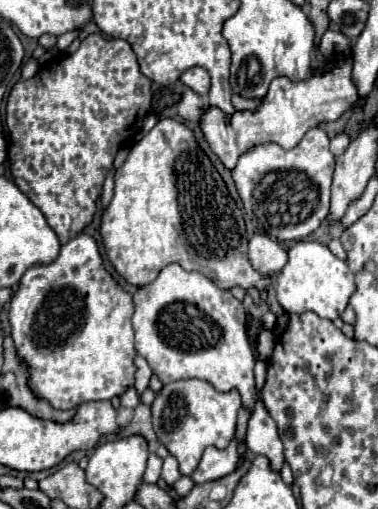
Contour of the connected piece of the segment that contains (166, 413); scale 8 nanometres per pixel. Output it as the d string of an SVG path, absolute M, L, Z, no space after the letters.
M180 379L162 385L152 403L152 423L158 441L174 455L180 463L180 473L190 475L204 453L206 447L226 449L234 437L236 413L240 409L240 393L236 389L220 393L212 383L202 379Z

